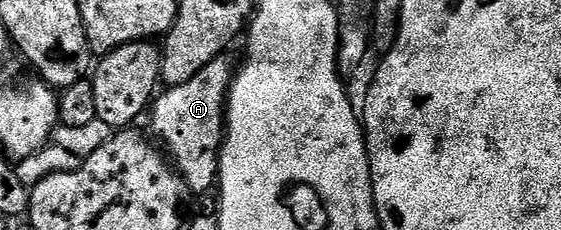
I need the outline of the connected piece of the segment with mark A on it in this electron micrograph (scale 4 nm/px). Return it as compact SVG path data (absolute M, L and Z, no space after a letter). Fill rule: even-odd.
M220 57L209 65L205 65L205 69L201 69L201 73L197 73L197 77L185 81L179 87L167 87L164 95L160 94L150 108L151 127L163 138L162 146L165 148L166 154L173 160L174 166L183 177L183 182L192 192L207 191L210 187L212 190L219 178L219 148L223 146L225 108L232 78L233 66L231 67L227 57Z

